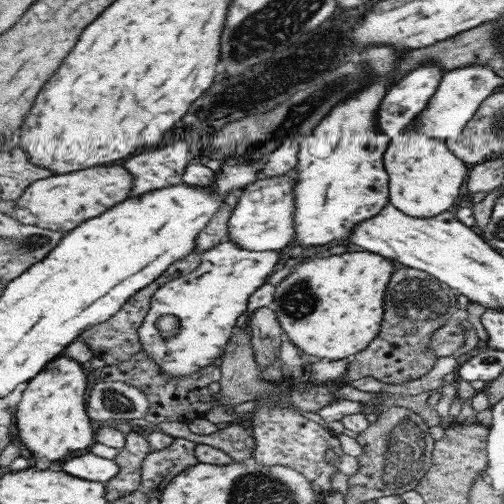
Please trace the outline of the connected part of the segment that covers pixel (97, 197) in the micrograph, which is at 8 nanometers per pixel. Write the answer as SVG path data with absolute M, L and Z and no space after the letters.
M95 166L67 174L52 174L25 187L15 200L11 218L17 219L21 224L66 233L84 220L95 218L113 204L125 200L129 188L131 176L123 172L121 166Z

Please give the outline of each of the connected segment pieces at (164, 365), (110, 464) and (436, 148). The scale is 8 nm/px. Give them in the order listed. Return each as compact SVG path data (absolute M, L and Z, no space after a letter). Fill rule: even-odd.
M227 240L200 252L198 265L189 274L165 281L151 294L148 312L145 313L144 319L137 328L140 352L147 355L157 369L169 379L181 379L202 371L210 365L217 365L228 344L228 338L235 330L236 318L244 314L247 298L263 284L267 274L273 272L273 266L279 257L277 253L278 251L271 250L261 252L243 250ZM165 315L175 316L179 322L174 336L161 337L160 330L156 327L156 321L160 316Z
M89 451L60 463L61 471L88 482L105 483L115 477L118 467L112 460L98 457Z
M417 114L397 136L390 138L382 163L388 176L388 202L405 216L431 218L449 210L459 194L469 166L447 148L447 141L419 135L414 126Z

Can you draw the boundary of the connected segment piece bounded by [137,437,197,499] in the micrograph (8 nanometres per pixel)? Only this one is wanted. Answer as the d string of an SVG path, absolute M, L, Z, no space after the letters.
M175 437L173 442L167 445L163 450L152 450L143 458L140 469L140 486L137 488L147 498L159 498L161 490L173 479L173 476L184 472L187 468L194 466L197 462L194 455L196 444L185 438Z

